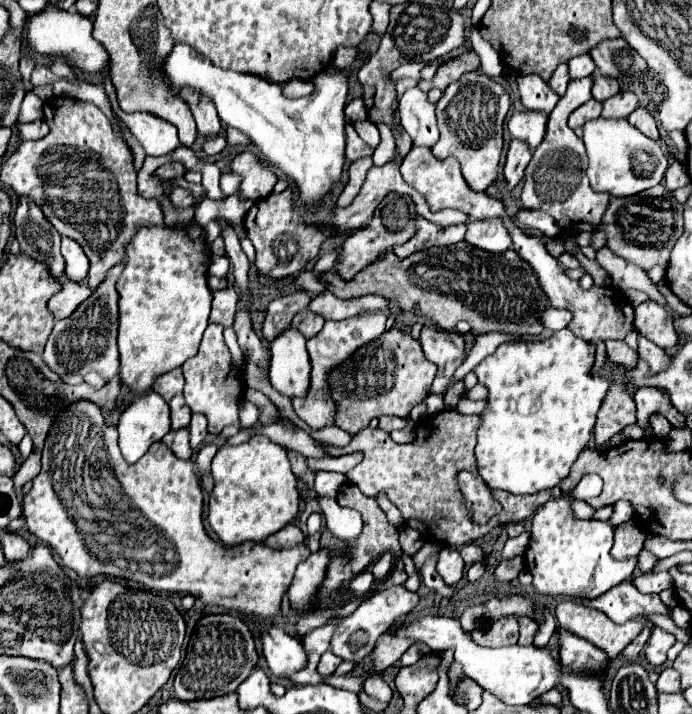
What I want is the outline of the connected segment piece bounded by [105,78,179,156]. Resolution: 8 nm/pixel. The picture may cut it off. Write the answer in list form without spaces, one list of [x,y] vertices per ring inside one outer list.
[[[110,78],[105,79],[105,91],[111,104],[115,106],[115,114],[123,120],[127,130],[145,148],[145,152],[149,156],[163,156],[179,146],[177,128],[171,122],[167,122],[151,112],[133,112],[133,114],[123,112],[119,108],[117,90],[115,90]]]

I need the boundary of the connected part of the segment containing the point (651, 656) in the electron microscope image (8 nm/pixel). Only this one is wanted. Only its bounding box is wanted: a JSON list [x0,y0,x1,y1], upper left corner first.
[645,628,675,666]

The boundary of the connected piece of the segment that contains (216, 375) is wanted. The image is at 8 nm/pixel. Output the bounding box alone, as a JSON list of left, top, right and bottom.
[183,324,243,434]

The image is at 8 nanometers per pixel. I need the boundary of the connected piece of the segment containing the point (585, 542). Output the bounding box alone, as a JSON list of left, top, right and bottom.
[523,474,637,600]

